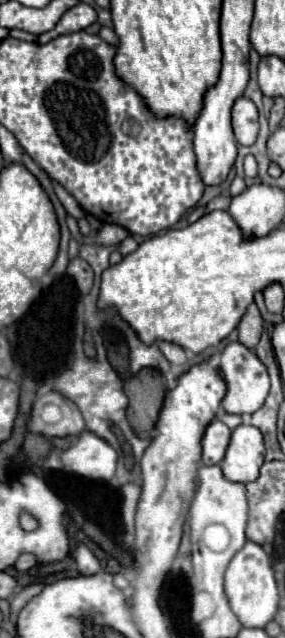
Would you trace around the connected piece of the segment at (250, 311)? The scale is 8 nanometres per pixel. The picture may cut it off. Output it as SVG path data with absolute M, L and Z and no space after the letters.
M255 302L249 304L245 316L241 318L241 322L237 326L237 330L239 330L239 342L253 350L255 344L259 342L259 336L261 336L261 322L263 322L263 318L259 314L257 304Z

